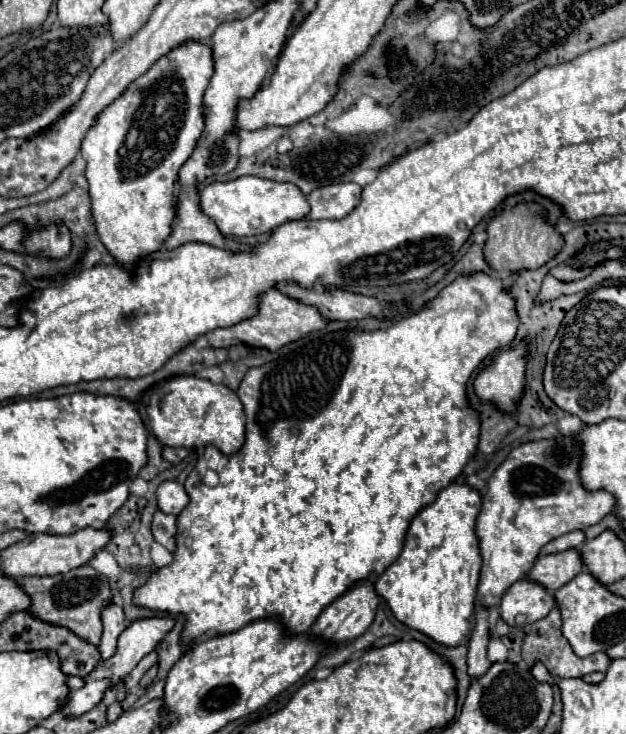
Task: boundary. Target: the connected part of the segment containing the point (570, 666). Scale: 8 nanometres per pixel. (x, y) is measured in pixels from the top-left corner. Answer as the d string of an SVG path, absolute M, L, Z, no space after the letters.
M558 608L550 610L550 614L546 618L528 626L528 632L526 632L524 642L522 642L522 658L528 664L528 668L534 666L534 660L538 660L558 678L582 678L590 672L606 672L608 670L610 658L604 652L596 652L594 656L588 656L588 658L574 656L568 640L562 636L560 626L562 626L562 618L560 618Z

